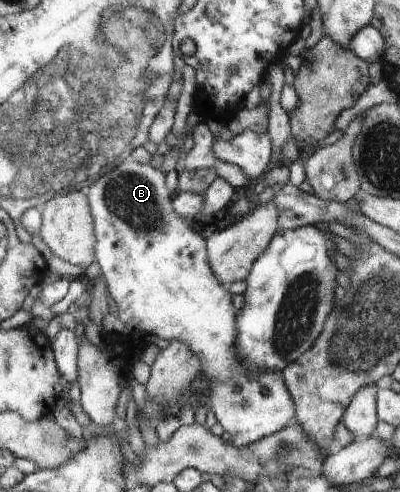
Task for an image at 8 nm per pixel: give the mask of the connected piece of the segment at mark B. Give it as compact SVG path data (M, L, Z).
M127 159L115 170L103 175L99 182L85 191L85 195L95 221L97 263L109 295L117 302L117 317L125 325L123 337L131 335L131 339L141 341L145 331L145 337L157 335L165 341L181 341L191 347L191 351L199 357L201 374L209 379L209 410L230 435L231 445L249 447L265 435L269 436L269 433L277 434L295 417L294 399L291 399L280 371L249 369L247 363L237 357L237 313L233 307L233 297L221 287L221 281L211 269L205 239L193 231L193 227L189 229L187 221L175 213L175 207L171 207L171 193L165 187L165 175L150 164L142 165Z

